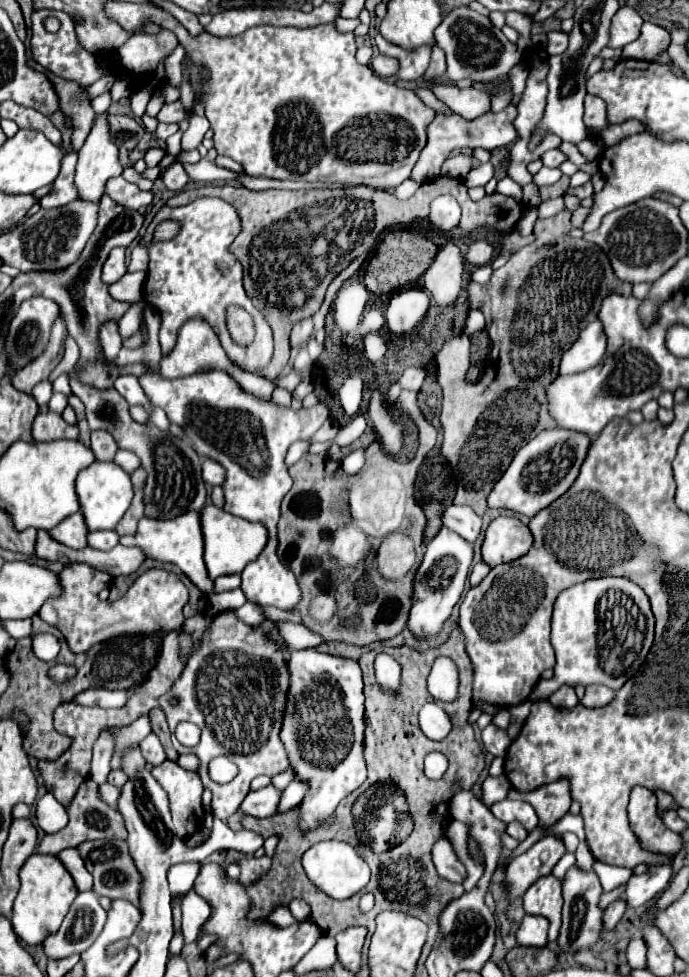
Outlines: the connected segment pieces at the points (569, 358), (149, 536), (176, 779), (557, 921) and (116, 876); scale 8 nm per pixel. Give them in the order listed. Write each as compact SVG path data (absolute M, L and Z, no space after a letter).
M596 319L580 333L578 341L562 355L560 375L570 375L582 369L590 369L598 365L604 355L606 355L606 333L602 323Z
M200 511L182 513L180 517L174 517L170 521L154 521L154 519L142 517L138 523L138 531L134 535L120 537L120 543L142 547L150 559L178 565L202 593L212 591L212 579L208 577L208 569L204 563L204 533L202 533Z
M166 759L162 765L152 769L154 779L162 785L162 789L168 793L170 799L170 811L172 811L172 821L176 827L176 833L180 839L190 839L190 833L196 833L202 827L204 821L204 807L202 807L202 781L196 771L186 771L182 769L176 761Z
M546 875L528 887L524 893L524 911L528 915L542 915L550 921L548 939L556 941L562 925L562 887L560 879Z
M96 839L96 841L84 841L78 851L82 853L82 859L86 863L86 869L94 877L94 893L106 895L110 899L126 899L140 907L140 891L142 891L142 875L128 851L126 841L122 839Z

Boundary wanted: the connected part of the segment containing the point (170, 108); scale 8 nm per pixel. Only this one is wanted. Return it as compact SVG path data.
M174 101L174 103L166 103L162 109L160 109L160 113L158 113L158 121L162 121L162 123L180 123L180 121L184 121L184 119L188 119L188 111L184 109L184 105L180 103L180 101Z

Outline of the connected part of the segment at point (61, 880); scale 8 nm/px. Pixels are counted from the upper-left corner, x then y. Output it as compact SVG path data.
M30 855L20 869L20 893L16 897L14 909L12 909L12 929L14 933L28 945L42 943L42 937L46 937L46 931L56 931L68 913L74 897L78 895L78 889L74 885L74 879L70 873L66 873L66 867L62 867L62 861L58 861L56 855Z

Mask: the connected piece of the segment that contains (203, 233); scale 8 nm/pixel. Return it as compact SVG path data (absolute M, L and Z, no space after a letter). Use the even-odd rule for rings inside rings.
M198 197L196 201L182 207L162 207L150 221L146 235L140 239L140 243L148 249L148 257L150 257L144 299L148 301L148 305L154 305L162 317L160 347L164 355L172 351L178 329L188 319L202 317L212 325L230 361L242 367L244 371L250 371L250 373L258 371L272 361L272 353L274 353L272 329L244 291L242 265L232 253L228 253L228 247L240 235L240 229L242 225L236 209L218 197ZM160 217L174 217L176 221L182 223L182 229L172 241L150 243L150 237L154 233L154 227L160 223ZM228 305L240 305L252 315L256 325L256 339L252 345L240 347L232 341L224 323Z

